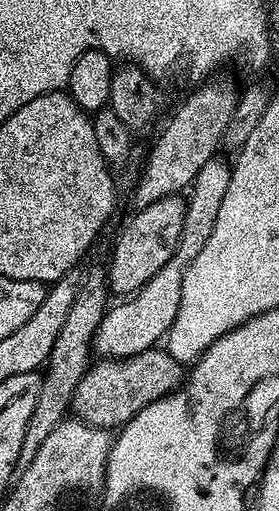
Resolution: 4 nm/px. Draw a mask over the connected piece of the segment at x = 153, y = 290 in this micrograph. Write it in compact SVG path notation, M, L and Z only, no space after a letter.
M222 158L208 160L203 170L195 174L185 200L185 217L181 240L177 243L175 254L143 285L132 298L122 299L108 309L98 326L95 339L95 352L98 357L111 360L125 360L129 356L139 354L148 348L158 347L159 341L168 333L171 322L175 322L175 314L181 301L181 283L187 266L207 246L207 238L211 238L211 229L215 226L215 218L219 218L219 205L223 203L223 194L227 194L227 182L231 182L233 169L230 161Z

